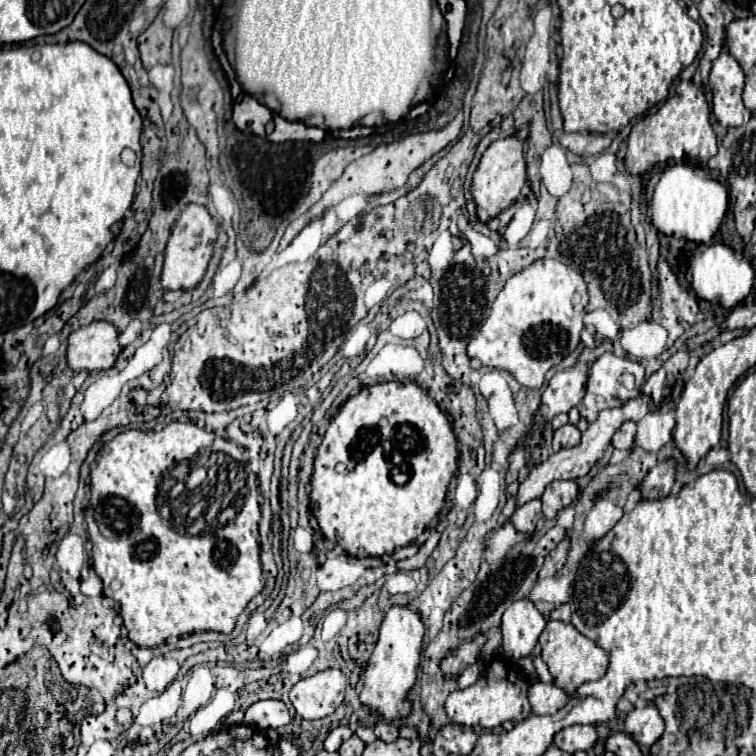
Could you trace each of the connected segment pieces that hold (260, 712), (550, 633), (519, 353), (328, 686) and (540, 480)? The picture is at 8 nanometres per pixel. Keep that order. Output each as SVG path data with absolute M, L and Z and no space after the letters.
M260 700L260 702L252 704L244 716L244 724L252 726L256 730L280 728L280 726L288 724L290 720L292 718L288 714L288 708L280 700Z
M550 620L544 628L544 632L540 634L538 642L542 646L542 660L546 662L550 674L554 678L554 684L564 688L564 692L568 692L568 694L572 694L580 684L584 684L588 680L600 680L606 674L608 654L602 648L598 648L592 640L582 636L568 622Z
M542 258L524 268L522 272L514 274L508 278L504 284L502 292L492 304L492 312L484 326L480 328L478 336L470 340L468 344L468 356L478 358L484 366L488 368L498 368L510 372L524 388L538 390L544 384L546 372L560 364L562 358L572 354L576 346L580 344L580 332L584 328L584 316L586 316L586 306L588 306L588 288L584 278L568 268L566 264L554 260L554 258Z
M324 670L300 680L290 690L290 702L304 720L318 720L332 714L344 700L348 678L340 670Z
M638 396L636 400L628 400L624 402L620 408L614 408L614 410L604 410L600 412L600 416L596 418L596 422L592 422L588 426L588 430L582 434L582 442L576 446L576 448L564 448L556 454L552 454L548 460L536 464L532 470L530 470L530 476L520 484L518 488L518 494L516 494L516 508L518 506L524 506L526 502L534 500L534 498L540 498L546 490L548 484L552 484L554 480L576 480L580 476L586 476L590 472L590 468L604 456L606 448L610 446L610 440L614 436L614 432L620 428L622 422L626 420L634 420L638 422L640 418L644 418L646 414L650 412L650 398L648 396Z

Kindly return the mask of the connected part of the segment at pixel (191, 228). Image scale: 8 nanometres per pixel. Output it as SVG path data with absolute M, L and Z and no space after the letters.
M188 204L176 220L176 226L172 228L172 236L170 236L166 252L164 252L162 288L164 290L192 290L192 288L196 288L206 274L208 262L214 254L216 238L218 238L218 224L208 214L208 210L198 204Z

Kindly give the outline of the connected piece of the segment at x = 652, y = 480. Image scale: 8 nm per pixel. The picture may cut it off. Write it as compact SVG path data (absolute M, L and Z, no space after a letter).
M664 460L644 476L638 488L642 492L642 500L662 500L670 494L672 484L674 484L674 460Z

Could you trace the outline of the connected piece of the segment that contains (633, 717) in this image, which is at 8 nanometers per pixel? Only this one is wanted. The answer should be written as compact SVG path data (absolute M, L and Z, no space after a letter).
M648 704L646 708L634 708L626 716L626 732L642 746L652 746L664 734L664 720L660 718L656 706Z

